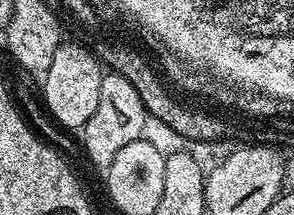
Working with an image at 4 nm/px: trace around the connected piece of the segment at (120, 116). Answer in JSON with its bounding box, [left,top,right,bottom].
[80,71,148,171]

